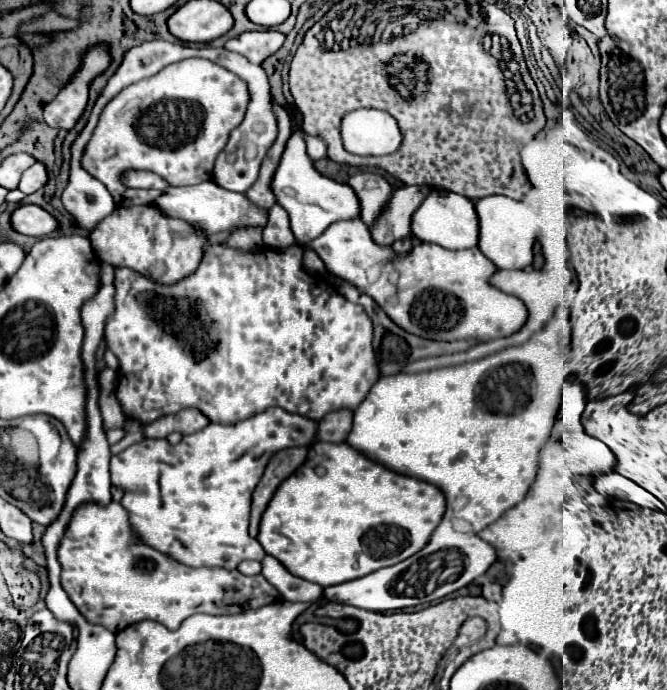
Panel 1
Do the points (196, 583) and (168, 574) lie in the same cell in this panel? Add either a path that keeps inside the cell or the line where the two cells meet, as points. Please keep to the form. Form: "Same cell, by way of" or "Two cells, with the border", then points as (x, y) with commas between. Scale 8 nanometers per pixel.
Same cell, by way of (182, 583)

